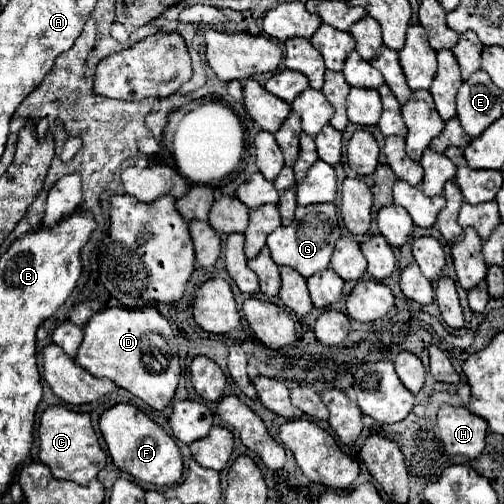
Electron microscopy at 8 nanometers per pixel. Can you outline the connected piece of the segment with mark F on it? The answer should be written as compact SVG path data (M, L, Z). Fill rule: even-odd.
M119 403L107 409L99 419L101 435L107 443L113 463L143 483L153 485L177 485L183 477L183 457L171 435L167 435L153 419L149 419L135 405Z

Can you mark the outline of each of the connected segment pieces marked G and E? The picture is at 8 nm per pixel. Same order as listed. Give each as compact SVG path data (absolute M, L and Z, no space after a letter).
M317 203L297 207L295 219L289 227L277 227L267 237L267 247L271 249L271 257L277 265L289 265L297 269L303 277L311 277L313 273L329 269L329 261L333 255L333 247L341 237L341 227L337 219L337 207L333 203Z
M485 71L473 73L457 93L457 117L463 129L477 137L495 119L503 115L501 111L501 89L489 79Z

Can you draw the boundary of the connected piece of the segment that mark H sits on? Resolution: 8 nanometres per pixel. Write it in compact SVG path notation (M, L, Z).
M443 405L437 415L439 439L449 455L465 455L477 459L485 447L487 423L467 407Z

